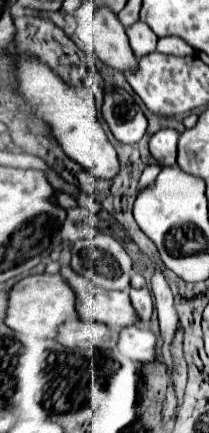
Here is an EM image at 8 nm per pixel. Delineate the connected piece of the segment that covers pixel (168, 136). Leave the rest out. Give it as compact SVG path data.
M168 128L160 130L150 138L150 154L162 164L162 166L176 166L176 142L178 132Z

